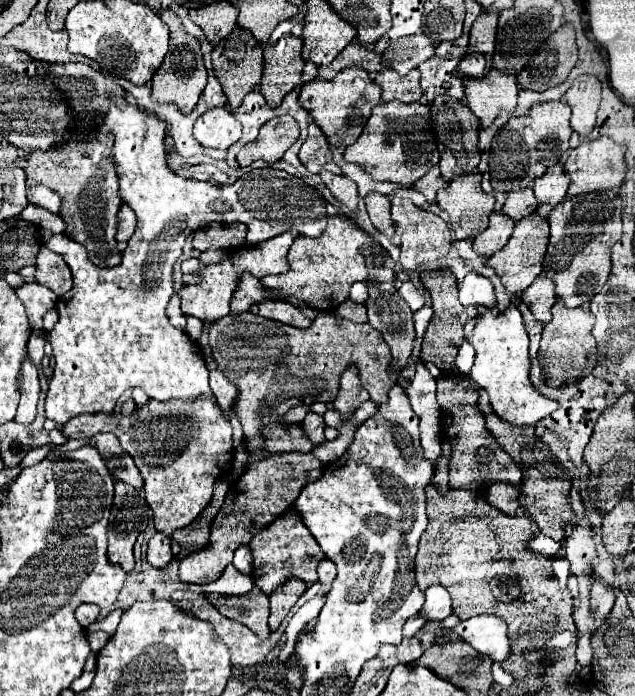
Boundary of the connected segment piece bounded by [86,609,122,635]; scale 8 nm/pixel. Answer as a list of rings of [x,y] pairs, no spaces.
[[[114,609],[112,613],[108,613],[104,619],[98,619],[92,627],[88,627],[86,631],[88,633],[92,633],[92,631],[106,631],[108,635],[112,635],[114,631],[116,631],[116,627],[118,627],[118,621],[120,621],[120,615],[122,615],[122,609]]]

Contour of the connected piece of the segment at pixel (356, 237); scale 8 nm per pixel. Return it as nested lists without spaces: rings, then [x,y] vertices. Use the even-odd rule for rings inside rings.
[[[332,217],[328,219],[328,225],[318,239],[308,239],[300,235],[292,243],[288,251],[290,269],[284,275],[268,275],[260,283],[268,289],[280,291],[284,297],[290,299],[290,303],[304,301],[320,311],[334,311],[342,301],[348,299],[348,289],[352,283],[368,279],[364,257],[358,251],[362,245],[374,245],[374,239],[366,231],[362,231],[352,219]]]

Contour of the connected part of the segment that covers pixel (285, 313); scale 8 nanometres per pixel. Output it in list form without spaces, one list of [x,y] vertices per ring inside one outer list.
[[[286,301],[260,303],[260,317],[274,319],[274,321],[280,321],[280,323],[288,323],[288,325],[300,327],[300,329],[306,329],[310,325],[310,321],[294,305],[286,303]]]

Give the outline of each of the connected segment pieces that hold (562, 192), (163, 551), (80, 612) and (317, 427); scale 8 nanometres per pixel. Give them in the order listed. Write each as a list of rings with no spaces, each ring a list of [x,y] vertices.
[[[558,163],[558,165],[550,167],[546,171],[546,175],[532,185],[532,191],[538,199],[536,215],[548,219],[552,207],[556,207],[556,203],[560,203],[560,199],[566,197],[566,189],[568,189],[568,179],[564,175],[562,165]]]
[[[156,531],[156,535],[148,541],[148,563],[152,567],[166,567],[172,557],[172,539],[162,531]]]
[[[80,605],[80,607],[76,609],[76,619],[78,619],[78,623],[80,623],[82,627],[88,627],[90,623],[96,621],[98,611],[100,611],[100,609],[98,609],[96,605]]]
[[[308,411],[308,415],[304,417],[304,421],[300,425],[304,427],[306,435],[314,441],[314,445],[320,445],[324,441],[324,425],[326,423],[324,423],[322,415],[316,415],[316,413]]]

